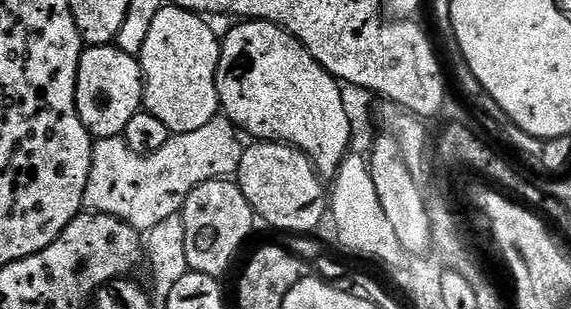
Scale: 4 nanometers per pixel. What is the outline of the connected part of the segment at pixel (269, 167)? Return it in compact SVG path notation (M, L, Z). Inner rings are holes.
M254 141L243 150L240 169L236 176L238 188L244 193L250 208L255 216L262 219L270 227L285 233L314 233L314 230L325 220L328 215L328 187L321 175L314 167L314 162L303 153L290 147L286 143L273 141Z

